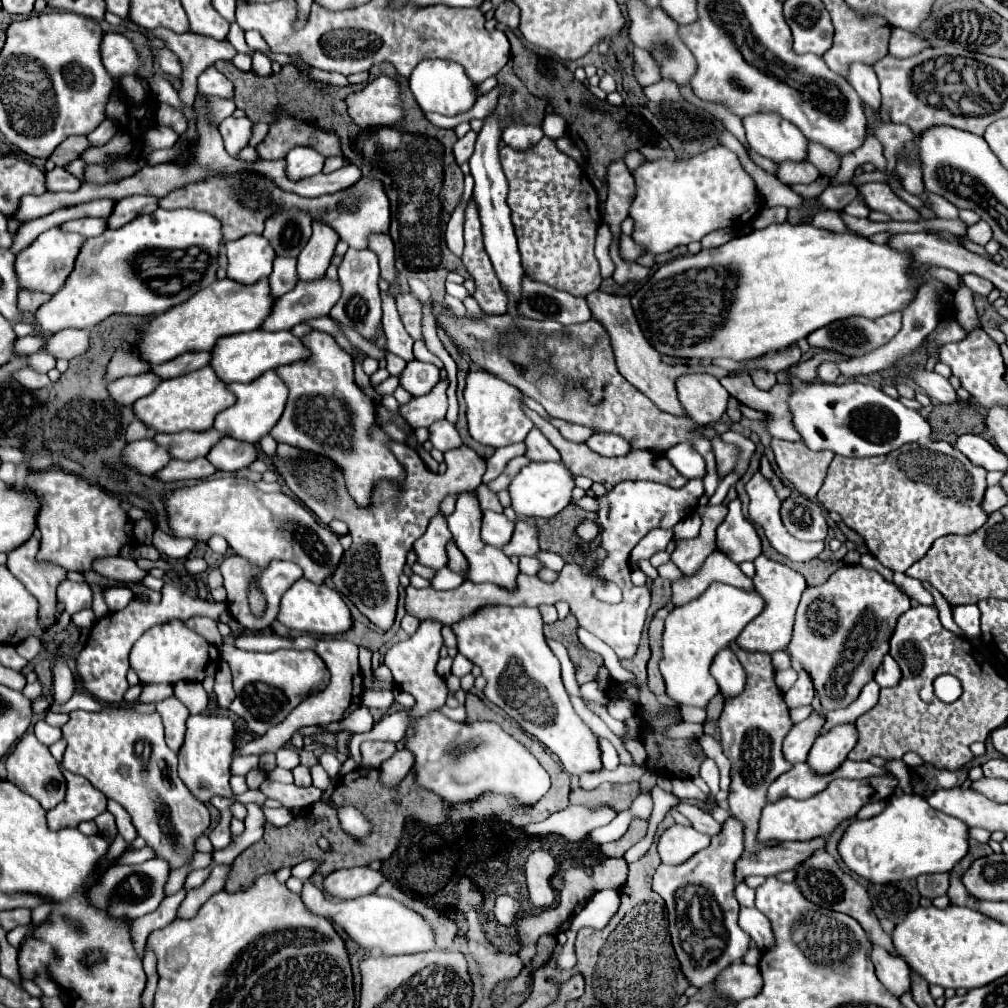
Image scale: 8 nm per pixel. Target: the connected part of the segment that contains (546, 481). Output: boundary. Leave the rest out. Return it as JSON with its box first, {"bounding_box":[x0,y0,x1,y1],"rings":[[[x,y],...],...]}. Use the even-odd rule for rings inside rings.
{"bounding_box":[509,462,575,518],"rings":[[[531,462],[515,476],[509,486],[509,494],[517,514],[525,514],[529,518],[551,518],[571,504],[573,488],[575,476],[563,462]]]}

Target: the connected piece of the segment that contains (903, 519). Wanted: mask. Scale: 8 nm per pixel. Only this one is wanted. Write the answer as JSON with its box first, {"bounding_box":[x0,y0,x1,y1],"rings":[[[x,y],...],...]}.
{"bounding_box":[817,440,989,572],"rings":[[[929,440],[929,448],[917,448],[911,452],[897,450],[887,456],[871,458],[835,456],[829,464],[829,472],[817,494],[817,500],[825,510],[841,514],[843,522],[865,538],[869,552],[885,568],[893,572],[905,572],[927,554],[937,538],[945,534],[973,534],[987,522],[989,514],[981,506],[987,490],[985,476],[985,470],[973,466],[973,462],[969,462],[951,444]]]}

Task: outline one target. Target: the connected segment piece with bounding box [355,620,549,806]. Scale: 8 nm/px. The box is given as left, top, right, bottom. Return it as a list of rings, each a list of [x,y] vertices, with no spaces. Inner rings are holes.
[[[423,620],[419,630],[405,642],[393,644],[385,654],[385,666],[393,672],[395,682],[411,692],[417,704],[411,710],[395,712],[385,716],[367,734],[355,734],[359,742],[363,740],[391,740],[399,742],[405,736],[407,726],[415,728],[415,736],[407,740],[407,748],[415,752],[417,782],[439,794],[449,802],[467,802],[479,798],[485,790],[511,794],[521,800],[523,806],[535,804],[549,790],[549,774],[537,762],[537,758],[513,736],[509,736],[501,726],[493,722],[475,722],[467,726],[463,722],[453,722],[445,718],[439,708],[445,704],[448,695],[447,682],[435,672],[439,660],[439,650],[443,646],[441,636],[443,624],[433,620]]]

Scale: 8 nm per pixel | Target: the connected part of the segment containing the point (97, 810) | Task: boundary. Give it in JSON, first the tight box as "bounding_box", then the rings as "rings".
{"bounding_box":[47,766,107,830],"rings":[[[62,766],[61,771],[67,780],[67,794],[63,802],[47,812],[47,826],[51,830],[77,828],[79,822],[93,820],[105,812],[107,798],[97,788],[93,788],[89,780],[69,774],[69,770]]]}

